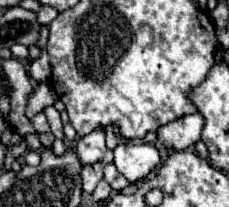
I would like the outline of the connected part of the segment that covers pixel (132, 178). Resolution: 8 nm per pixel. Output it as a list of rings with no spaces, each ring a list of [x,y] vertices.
[[[127,142],[115,148],[115,166],[131,184],[147,178],[159,162],[161,162],[161,156],[155,144]]]

